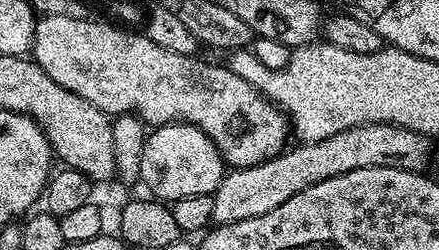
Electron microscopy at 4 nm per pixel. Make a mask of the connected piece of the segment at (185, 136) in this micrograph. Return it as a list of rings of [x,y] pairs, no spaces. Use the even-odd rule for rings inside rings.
[[[174,121],[148,132],[140,182],[149,186],[148,194],[162,201],[172,201],[192,195],[212,195],[227,174],[227,164],[219,149],[195,125]]]

